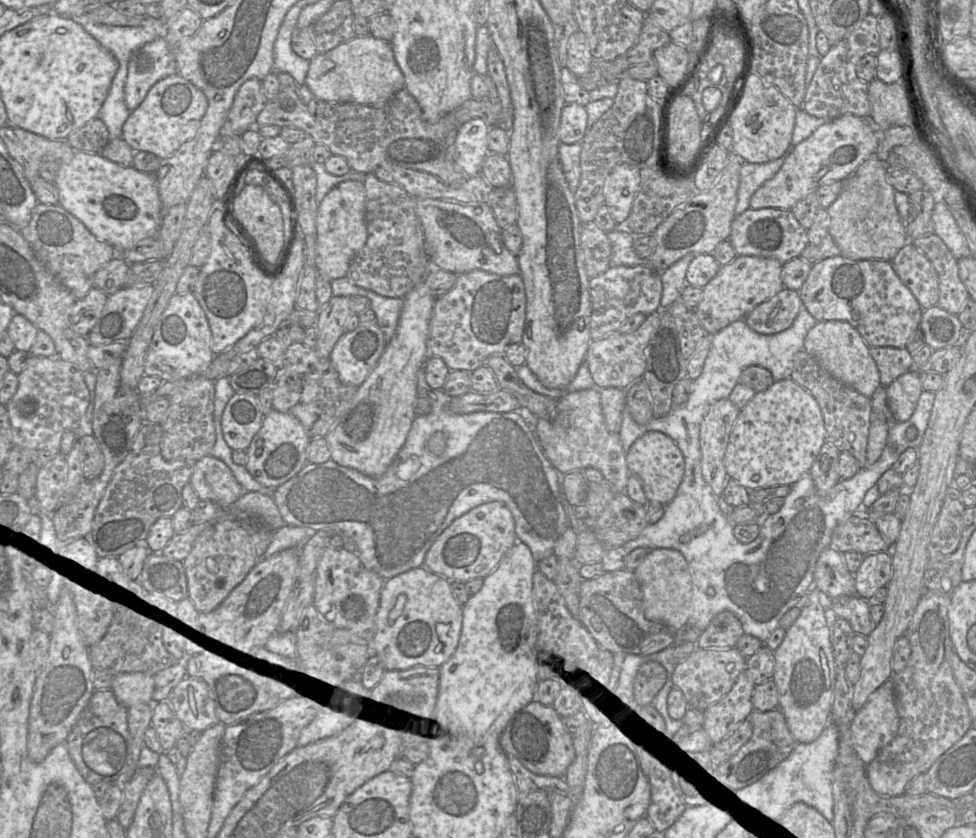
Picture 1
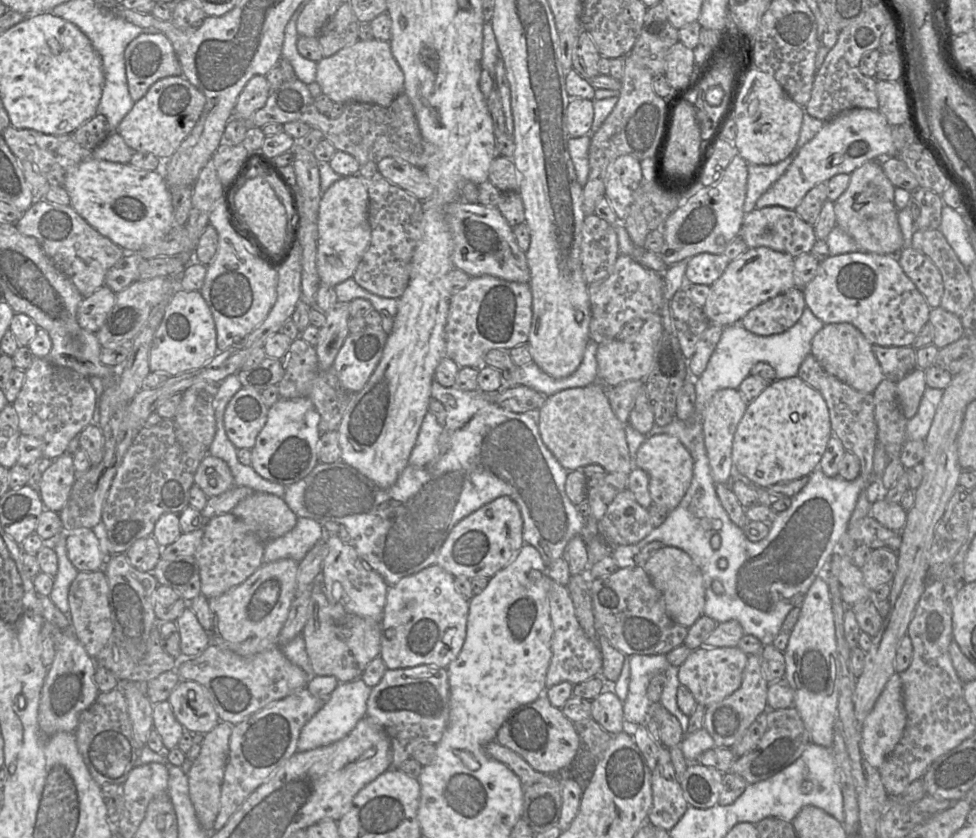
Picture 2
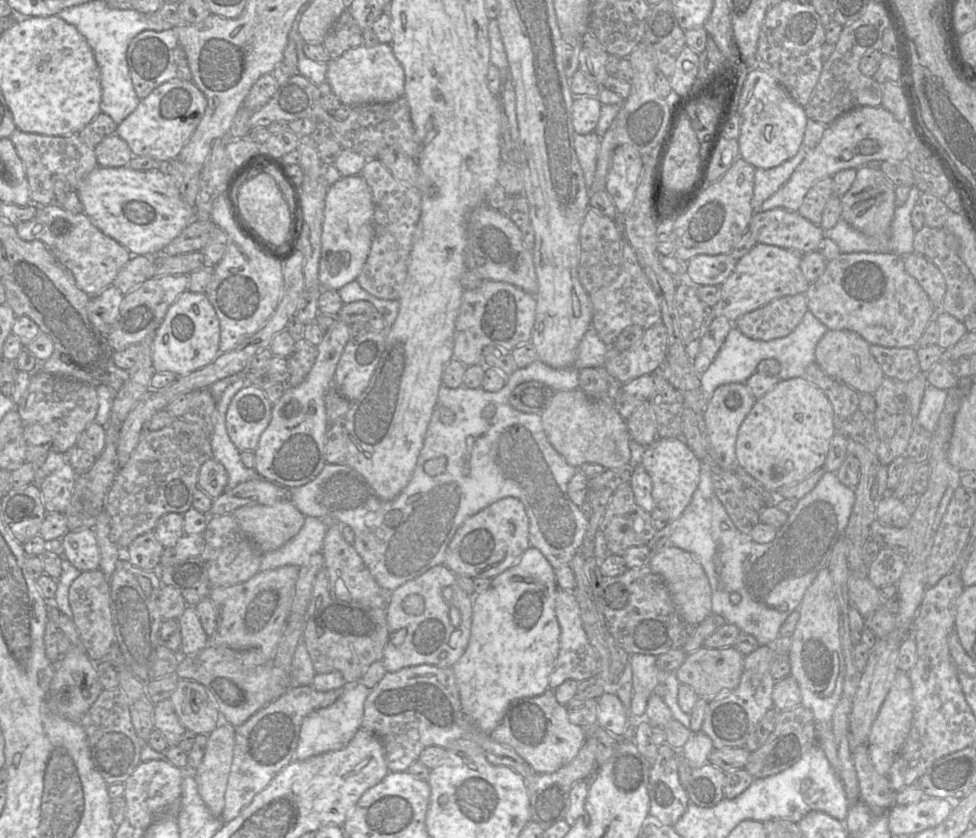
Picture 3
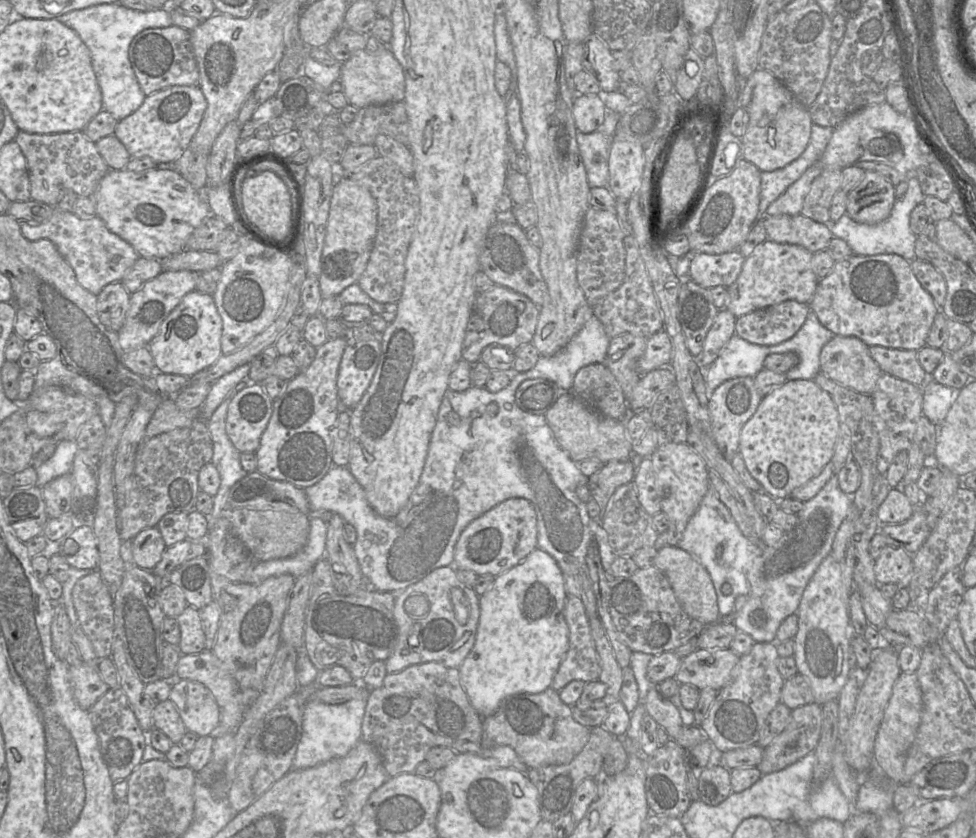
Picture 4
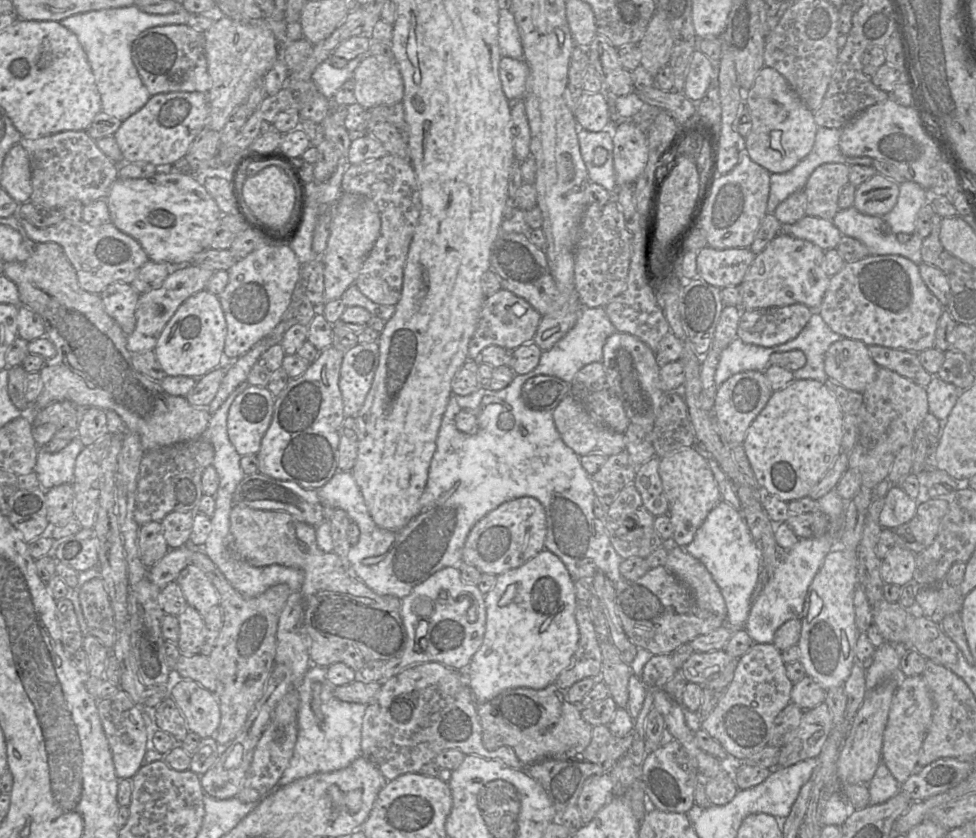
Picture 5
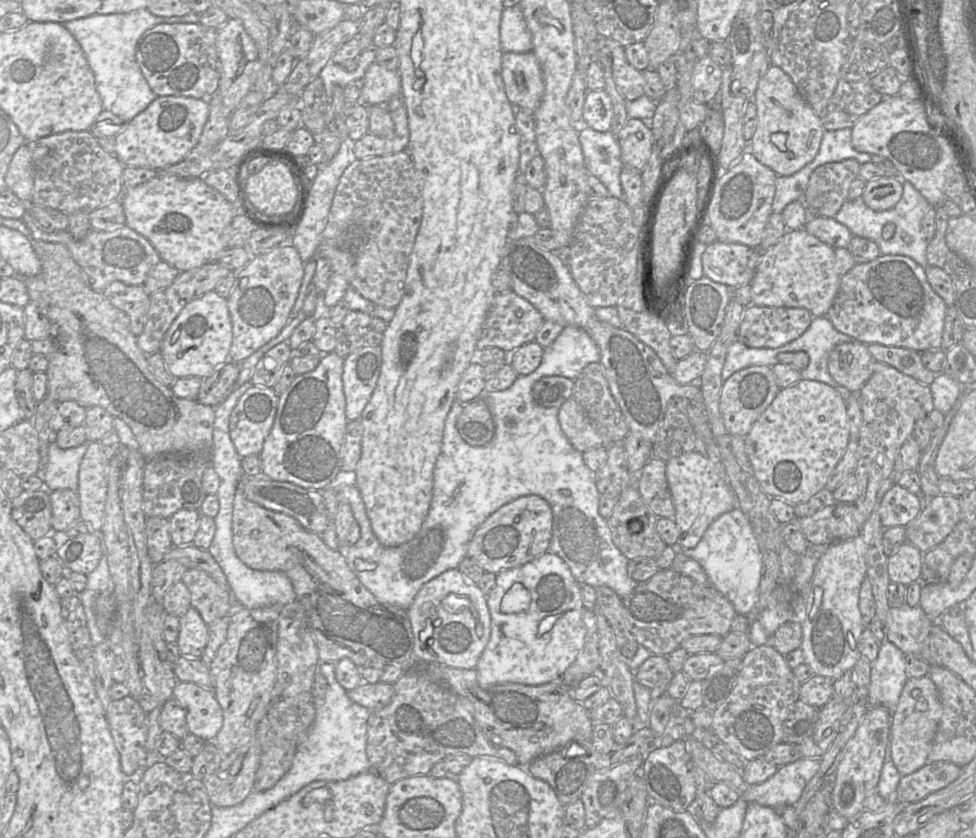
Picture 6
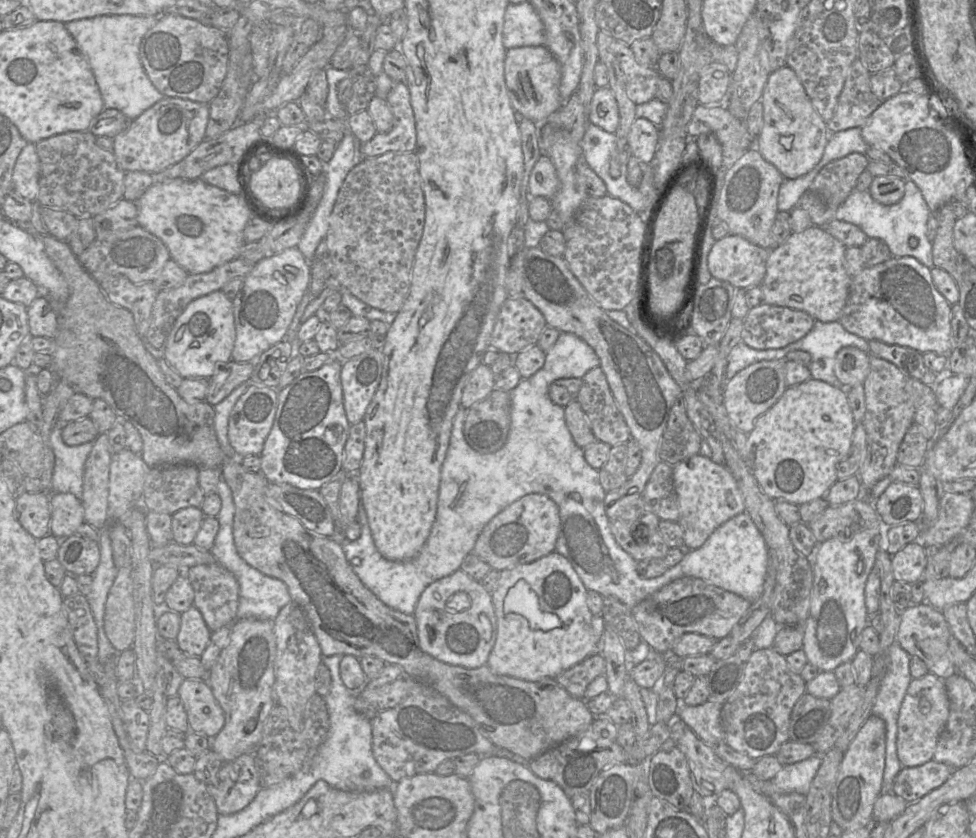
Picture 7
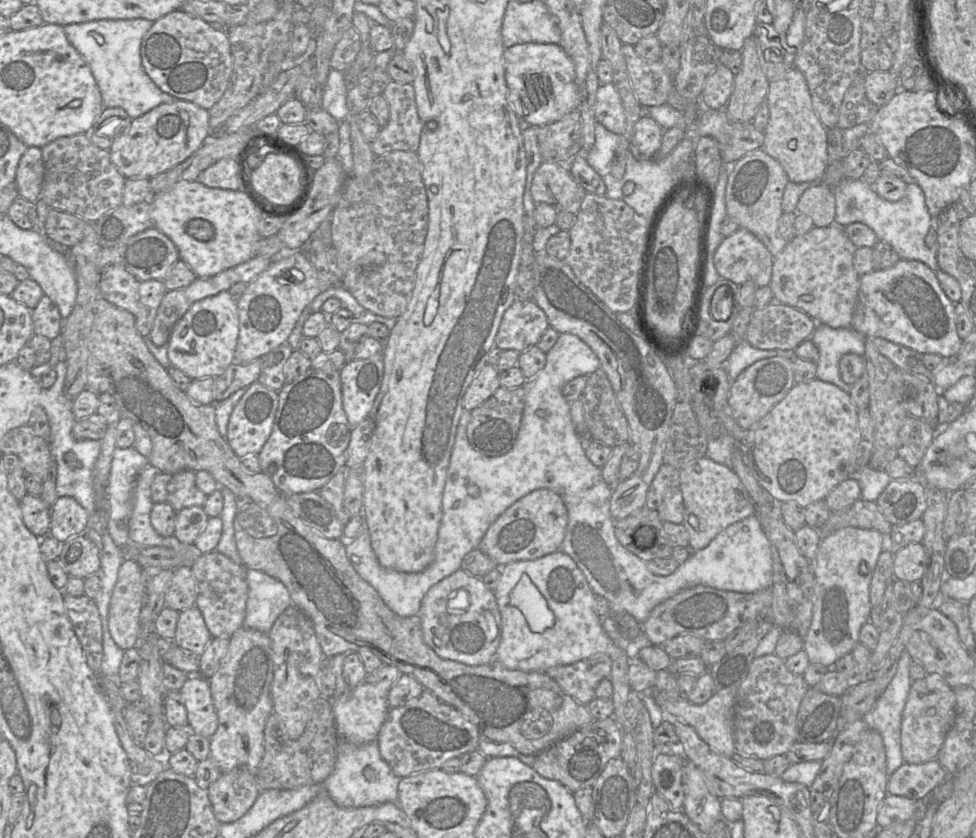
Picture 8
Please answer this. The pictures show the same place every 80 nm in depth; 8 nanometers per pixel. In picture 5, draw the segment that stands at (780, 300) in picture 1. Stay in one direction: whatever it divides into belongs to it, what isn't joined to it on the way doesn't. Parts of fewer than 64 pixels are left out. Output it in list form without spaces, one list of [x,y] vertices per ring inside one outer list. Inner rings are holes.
[[[796,303],[781,307],[742,310],[737,338],[747,344],[773,347],[798,336],[812,315],[812,309]]]

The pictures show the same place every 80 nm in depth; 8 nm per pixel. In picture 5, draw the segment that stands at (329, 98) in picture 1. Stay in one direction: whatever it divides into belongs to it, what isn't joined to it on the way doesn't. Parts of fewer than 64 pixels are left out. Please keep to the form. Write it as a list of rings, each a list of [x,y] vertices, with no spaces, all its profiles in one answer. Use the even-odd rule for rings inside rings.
[[[365,55],[352,79],[356,102],[366,110],[402,102],[404,83],[394,56]]]

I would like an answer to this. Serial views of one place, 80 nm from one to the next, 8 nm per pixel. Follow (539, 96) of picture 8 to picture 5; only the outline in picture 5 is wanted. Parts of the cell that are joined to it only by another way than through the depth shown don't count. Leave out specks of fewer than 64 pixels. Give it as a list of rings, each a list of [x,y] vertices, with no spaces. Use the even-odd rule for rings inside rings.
[[[501,58],[499,63],[499,77],[502,90],[508,100],[523,99],[528,74],[529,68],[523,59]]]

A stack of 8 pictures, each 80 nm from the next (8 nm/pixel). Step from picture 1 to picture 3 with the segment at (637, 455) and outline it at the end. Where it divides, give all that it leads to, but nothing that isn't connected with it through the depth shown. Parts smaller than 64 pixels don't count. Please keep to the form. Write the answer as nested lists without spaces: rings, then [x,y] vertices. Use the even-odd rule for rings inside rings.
[[[658,438],[645,448],[641,458],[641,465],[646,469],[652,480],[652,497],[656,508],[668,514],[669,521],[677,520],[691,502],[692,496],[700,480],[701,461],[689,448],[682,438]]]

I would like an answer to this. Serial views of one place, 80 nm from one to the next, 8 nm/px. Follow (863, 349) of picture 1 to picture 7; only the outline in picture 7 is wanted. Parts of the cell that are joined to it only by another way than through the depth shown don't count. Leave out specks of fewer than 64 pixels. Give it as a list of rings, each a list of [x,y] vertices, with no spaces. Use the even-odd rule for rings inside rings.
[[[853,346],[841,348],[835,357],[834,373],[847,387],[863,384],[870,370],[870,353]]]

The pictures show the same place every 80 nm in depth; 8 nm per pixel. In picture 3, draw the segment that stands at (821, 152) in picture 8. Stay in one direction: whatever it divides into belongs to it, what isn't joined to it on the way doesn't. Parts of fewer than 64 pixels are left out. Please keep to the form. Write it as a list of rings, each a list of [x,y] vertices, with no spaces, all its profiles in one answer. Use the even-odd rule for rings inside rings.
[[[757,67],[748,70],[738,99],[740,157],[754,168],[769,169],[794,157],[802,143],[807,124],[804,107],[768,72]]]

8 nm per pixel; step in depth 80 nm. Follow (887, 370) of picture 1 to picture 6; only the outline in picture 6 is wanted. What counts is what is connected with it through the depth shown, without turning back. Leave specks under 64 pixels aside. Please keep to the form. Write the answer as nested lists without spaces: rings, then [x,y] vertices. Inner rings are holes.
[[[878,343],[867,344],[867,347],[875,361],[892,366],[925,385],[930,385],[935,379],[936,375],[923,365],[921,353],[915,350]]]

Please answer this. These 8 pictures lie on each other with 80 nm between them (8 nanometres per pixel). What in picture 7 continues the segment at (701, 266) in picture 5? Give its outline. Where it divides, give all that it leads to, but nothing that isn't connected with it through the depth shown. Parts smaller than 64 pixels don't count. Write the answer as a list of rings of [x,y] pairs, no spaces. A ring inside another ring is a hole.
[[[729,233],[715,241],[708,254],[707,265],[713,278],[728,282],[735,288],[748,289],[762,283],[768,253],[768,249],[753,244],[743,236]]]

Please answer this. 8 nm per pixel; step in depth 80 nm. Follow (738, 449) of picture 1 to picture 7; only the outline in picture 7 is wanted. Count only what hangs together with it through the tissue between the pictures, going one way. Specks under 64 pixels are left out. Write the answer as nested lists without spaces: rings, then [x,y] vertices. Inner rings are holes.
[[[810,378],[805,382],[787,387],[782,396],[755,421],[753,430],[747,434],[748,462],[746,465],[758,481],[763,492],[774,501],[787,501],[797,506],[825,497],[830,487],[837,481],[837,465],[848,453],[856,424],[848,404],[848,397],[842,390],[824,382]]]

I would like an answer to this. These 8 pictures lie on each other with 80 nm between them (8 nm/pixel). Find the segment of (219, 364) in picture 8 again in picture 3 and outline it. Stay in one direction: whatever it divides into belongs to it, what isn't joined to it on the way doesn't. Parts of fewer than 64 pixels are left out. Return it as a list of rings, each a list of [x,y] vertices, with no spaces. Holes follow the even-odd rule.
[[[181,293],[168,308],[152,341],[152,365],[158,372],[173,372],[185,376],[198,370],[220,353],[220,324],[216,311],[205,293]]]

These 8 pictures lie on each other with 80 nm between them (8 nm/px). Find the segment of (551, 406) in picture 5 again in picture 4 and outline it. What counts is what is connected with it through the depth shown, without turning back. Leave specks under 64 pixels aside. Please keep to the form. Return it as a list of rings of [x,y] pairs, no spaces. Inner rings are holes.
[[[548,379],[525,380],[516,390],[515,402],[527,413],[545,415],[564,392],[567,391]]]

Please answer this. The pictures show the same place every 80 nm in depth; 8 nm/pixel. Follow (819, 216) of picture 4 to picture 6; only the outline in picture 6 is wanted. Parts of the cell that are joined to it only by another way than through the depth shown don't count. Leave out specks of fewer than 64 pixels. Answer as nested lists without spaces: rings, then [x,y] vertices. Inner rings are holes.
[[[853,158],[818,166],[810,175],[802,202],[810,216],[834,217],[847,201],[851,182],[858,177],[860,163]]]

